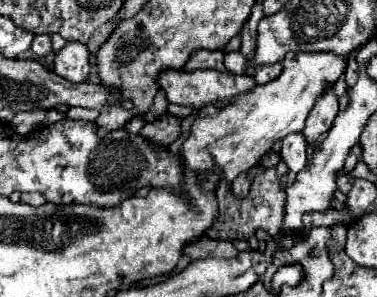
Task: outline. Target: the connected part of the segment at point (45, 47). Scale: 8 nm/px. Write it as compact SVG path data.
M42 34L42 36L34 36L30 50L32 50L36 56L46 56L46 54L50 54L50 52L52 52L50 36L48 36L48 34Z

